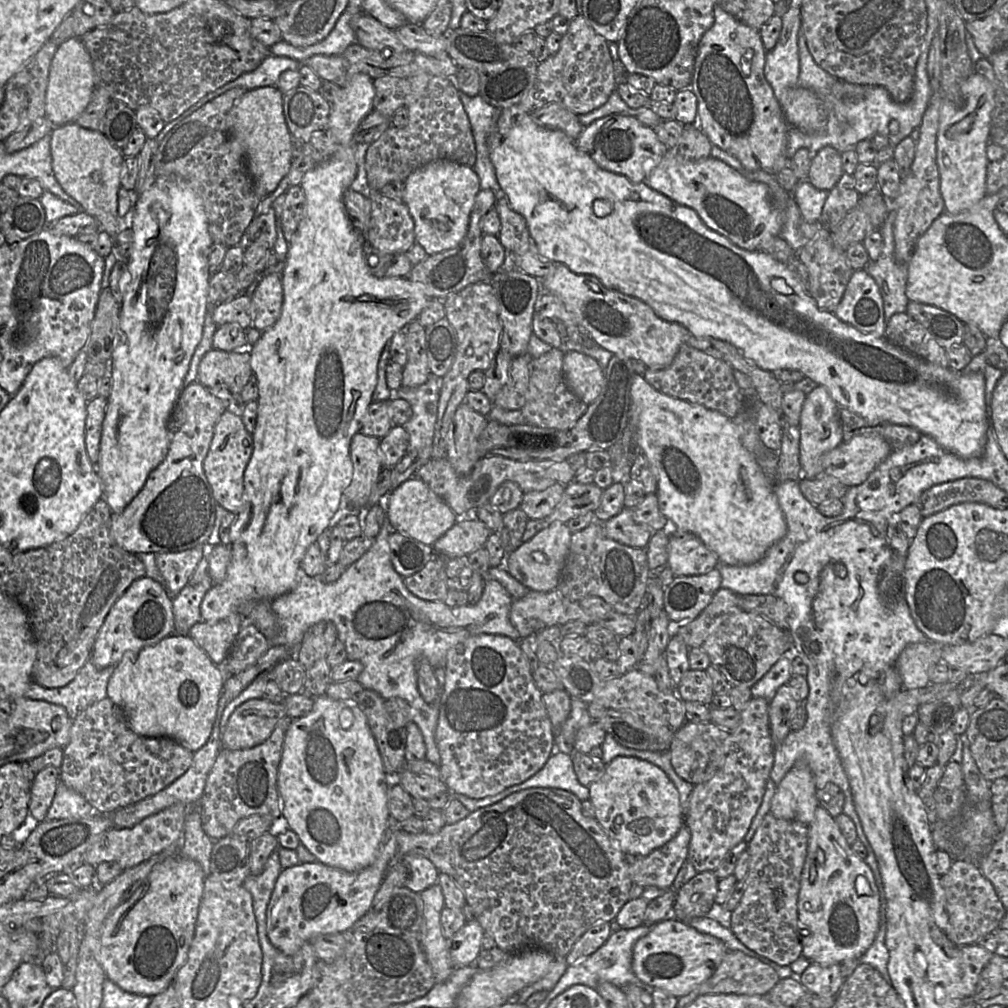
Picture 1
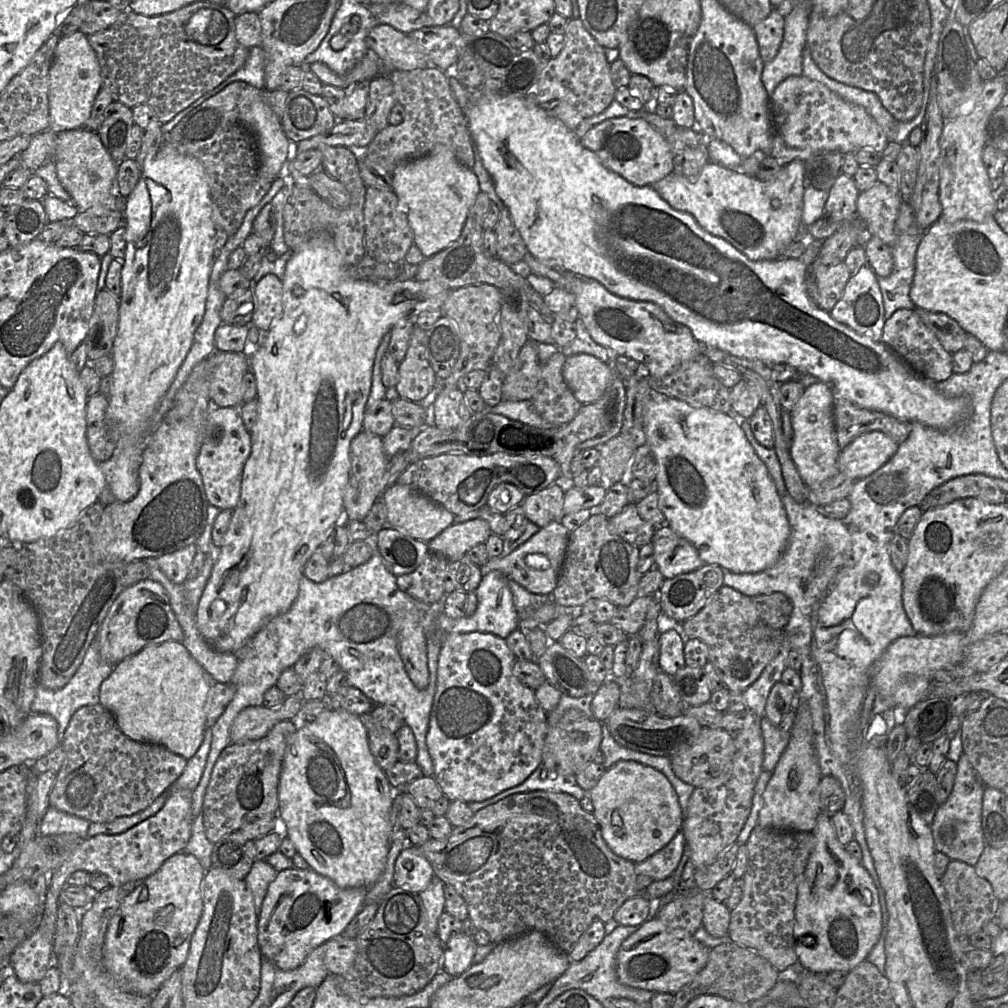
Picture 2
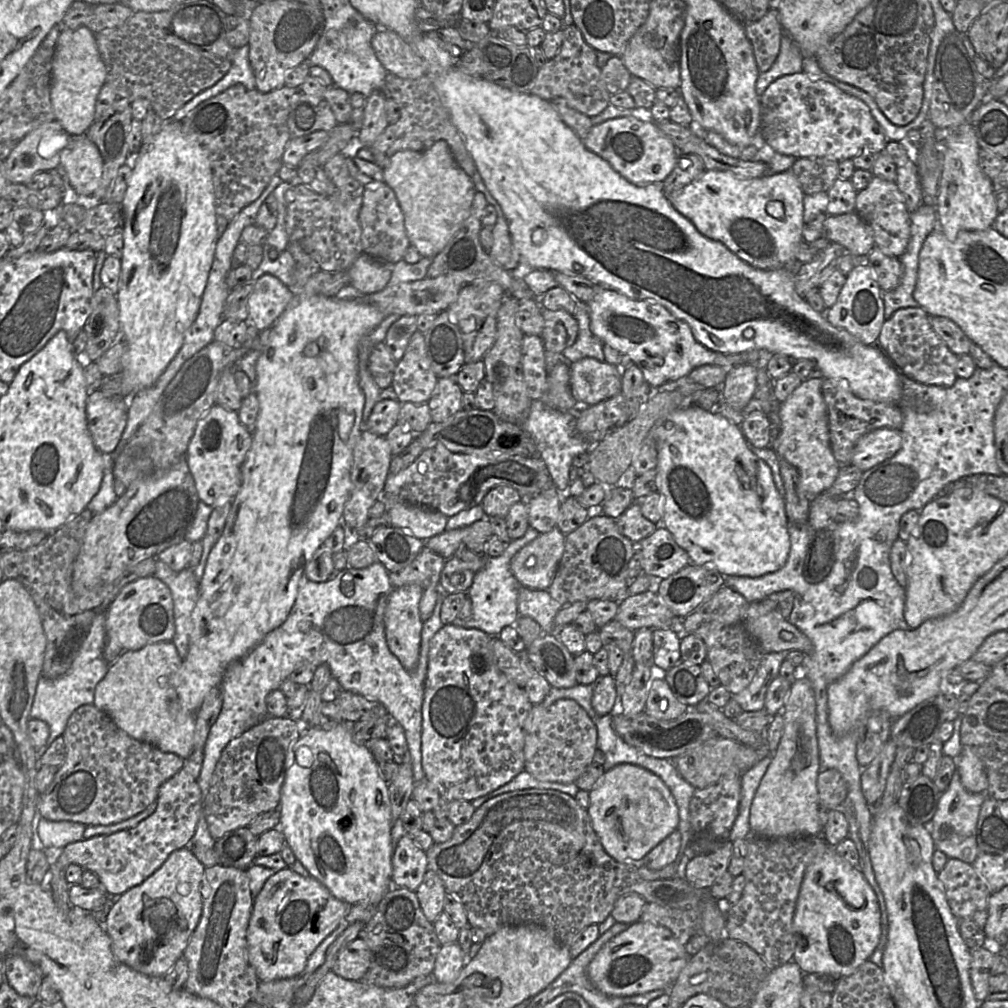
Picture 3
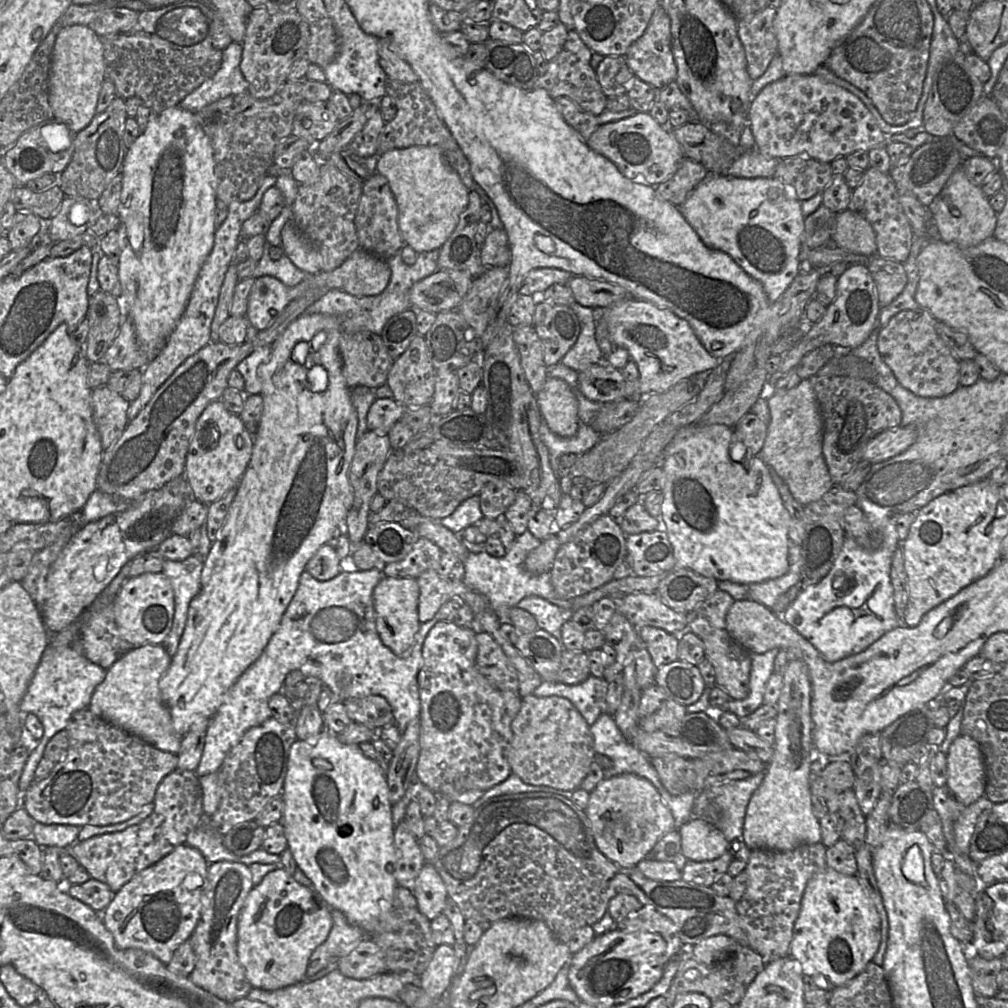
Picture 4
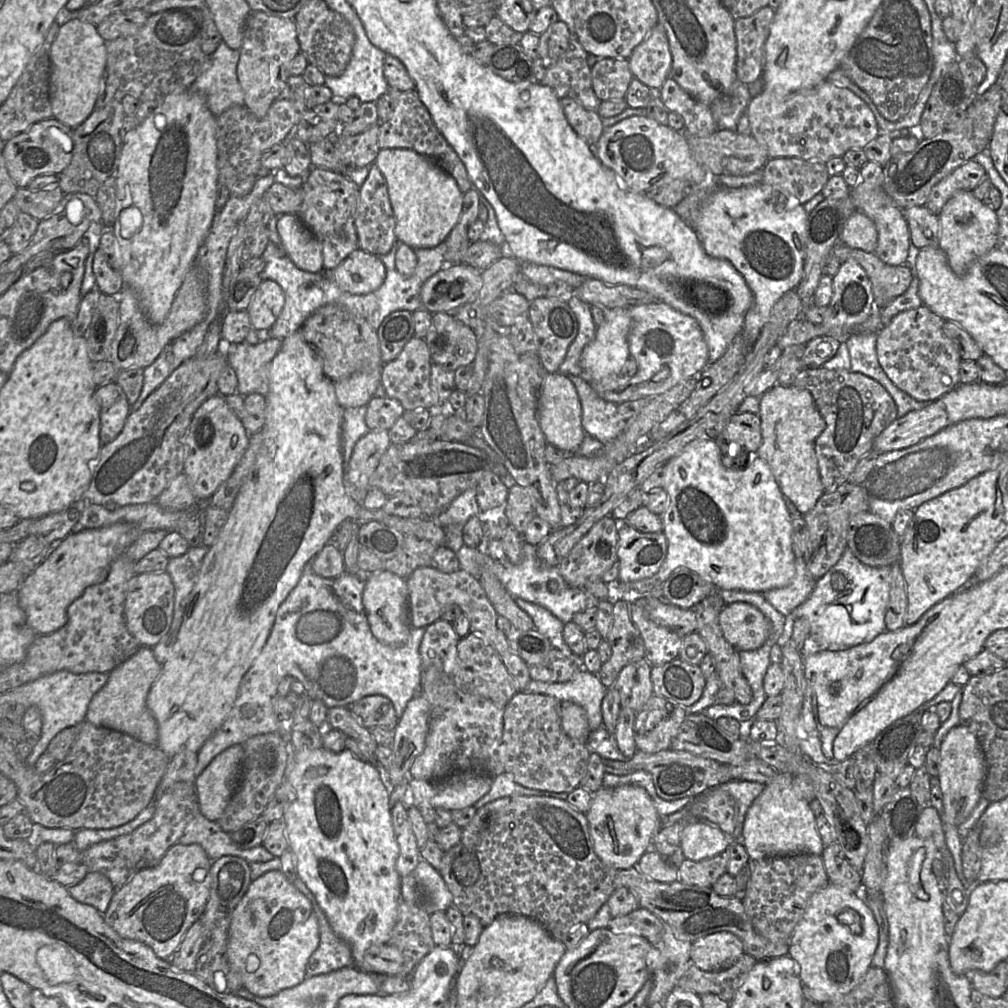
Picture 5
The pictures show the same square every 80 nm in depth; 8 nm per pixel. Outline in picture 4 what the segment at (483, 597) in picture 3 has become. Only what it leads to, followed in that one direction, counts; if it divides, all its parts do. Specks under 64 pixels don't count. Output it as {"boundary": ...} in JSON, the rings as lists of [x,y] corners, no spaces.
{"boundary":[[[527,529],[523,534],[516,536],[511,547],[506,550],[503,557],[490,556],[486,551],[469,553],[463,560],[465,576],[464,584],[474,592],[485,596],[497,614],[500,623],[508,620],[509,610],[518,602],[529,596],[539,596],[550,603],[568,611],[571,611],[572,600],[561,599],[557,596],[552,583],[550,572],[534,575],[524,567],[524,561],[530,551],[537,548],[541,540]]]}

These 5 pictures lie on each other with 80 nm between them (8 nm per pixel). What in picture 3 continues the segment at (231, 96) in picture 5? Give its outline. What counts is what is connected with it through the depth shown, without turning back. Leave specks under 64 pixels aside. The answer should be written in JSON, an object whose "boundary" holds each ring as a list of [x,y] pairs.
{"boundary":[[[249,46],[237,48],[229,71],[213,86],[203,90],[174,114],[172,120],[182,121],[193,109],[202,102],[220,94],[229,87],[242,84],[248,90],[256,89],[256,80],[253,69],[249,62]]]}

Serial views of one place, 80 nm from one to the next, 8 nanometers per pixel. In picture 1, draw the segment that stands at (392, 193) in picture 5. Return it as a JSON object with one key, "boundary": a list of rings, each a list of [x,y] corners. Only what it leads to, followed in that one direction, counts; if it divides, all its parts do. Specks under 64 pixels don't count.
{"boundary":[[[446,159],[421,166],[406,178],[402,202],[414,221],[415,243],[422,246],[428,256],[455,248],[463,240],[468,231],[476,195],[480,190],[480,180],[473,167]]]}

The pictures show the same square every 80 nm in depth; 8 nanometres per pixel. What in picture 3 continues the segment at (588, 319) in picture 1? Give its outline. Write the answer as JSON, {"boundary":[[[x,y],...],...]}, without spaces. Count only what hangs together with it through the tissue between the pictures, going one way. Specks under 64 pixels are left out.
{"boundary":[[[604,287],[599,288],[587,308],[591,320],[590,328],[594,335],[603,344],[608,344],[638,365],[644,379],[653,389],[658,389],[668,381],[687,376],[693,369],[706,364],[732,368],[747,363],[766,368],[766,363],[774,355],[766,349],[738,354],[711,351],[695,339],[685,321],[676,318],[661,304],[631,299]]]}

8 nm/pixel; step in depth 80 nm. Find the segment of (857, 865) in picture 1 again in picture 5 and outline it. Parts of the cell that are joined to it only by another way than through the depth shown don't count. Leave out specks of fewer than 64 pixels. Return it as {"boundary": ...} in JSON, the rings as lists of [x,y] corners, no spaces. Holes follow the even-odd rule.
{"boundary":[[[829,883],[811,897],[808,906],[795,926],[790,939],[789,955],[798,964],[798,976],[803,985],[810,989],[810,996],[821,1006],[828,1006],[832,1000],[840,999],[853,990],[865,976],[871,966],[873,956],[879,942],[879,928],[872,910],[865,900],[847,888]],[[853,909],[858,915],[860,932],[855,933],[854,927],[839,921],[839,913],[848,913]]]}

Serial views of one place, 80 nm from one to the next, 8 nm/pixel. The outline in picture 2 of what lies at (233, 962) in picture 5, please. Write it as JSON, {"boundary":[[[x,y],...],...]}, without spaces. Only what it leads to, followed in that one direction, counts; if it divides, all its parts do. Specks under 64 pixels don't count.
{"boundary":[[[292,867],[280,871],[270,883],[258,915],[258,944],[262,957],[281,970],[300,967],[315,948],[342,934],[363,908],[368,889],[341,888],[311,868]]]}

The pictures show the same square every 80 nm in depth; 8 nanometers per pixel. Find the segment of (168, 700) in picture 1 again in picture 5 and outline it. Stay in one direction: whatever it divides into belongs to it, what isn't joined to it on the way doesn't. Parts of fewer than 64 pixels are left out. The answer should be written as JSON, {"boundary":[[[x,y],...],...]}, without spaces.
{"boundary":[[[141,646],[129,659],[109,673],[107,683],[92,697],[86,720],[95,726],[127,734],[145,744],[158,742],[158,723],[147,707],[146,699],[151,686],[162,671],[151,647]]]}

